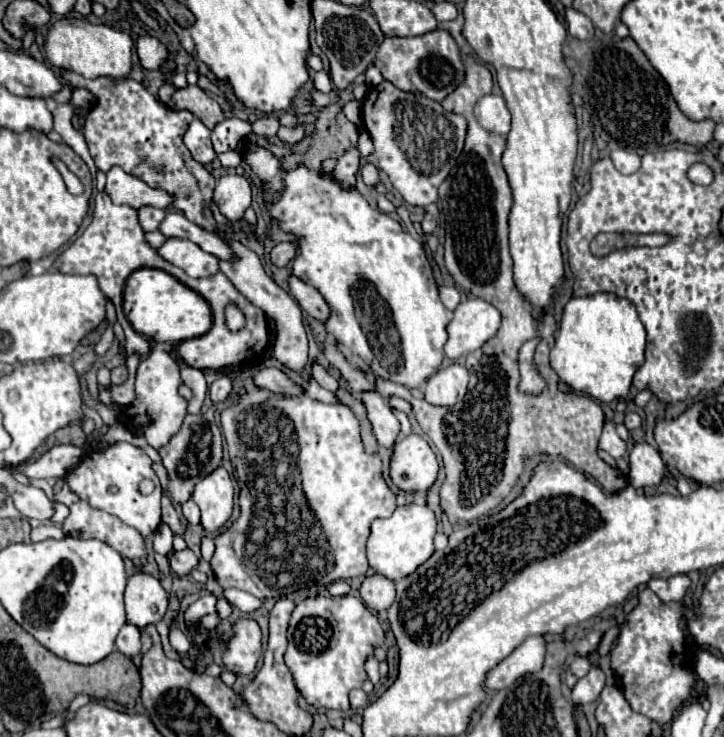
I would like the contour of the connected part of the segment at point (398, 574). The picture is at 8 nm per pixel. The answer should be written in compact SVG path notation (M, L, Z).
M398 506L390 518L372 522L368 538L368 562L376 574L382 574L384 578L398 582L404 576L410 576L420 564L424 564L434 554L434 536L436 516L428 506Z

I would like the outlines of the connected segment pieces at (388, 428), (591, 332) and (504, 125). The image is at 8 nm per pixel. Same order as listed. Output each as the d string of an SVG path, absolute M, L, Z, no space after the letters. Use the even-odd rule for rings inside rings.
M374 390L362 392L360 400L368 410L368 420L370 420L372 428L374 428L378 444L390 448L396 442L396 436L400 432L400 422L394 416L390 404L384 402L384 398Z
M598 292L584 298L572 298L564 306L556 344L550 350L550 364L560 380L576 392L590 394L600 402L622 400L630 394L632 376L644 364L646 330L630 300L616 294Z
M496 94L482 96L474 108L474 114L482 128L500 136L506 136L510 132L510 112L502 96Z

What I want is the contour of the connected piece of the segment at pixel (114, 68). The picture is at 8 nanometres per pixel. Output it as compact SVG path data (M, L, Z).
M62 18L52 22L46 36L46 54L50 64L82 74L84 78L108 76L114 80L128 78L132 72L132 38L108 26L90 24L84 18Z

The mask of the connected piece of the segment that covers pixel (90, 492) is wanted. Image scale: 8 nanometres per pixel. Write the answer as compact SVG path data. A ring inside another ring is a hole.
M116 442L104 450L94 450L82 458L82 462L70 470L66 476L70 490L84 502L88 502L92 508L104 510L108 514L118 516L124 524L136 528L142 536L150 536L156 532L158 524L162 522L160 518L160 498L162 498L162 488L158 484L158 476L152 468L152 460L148 454L130 444L130 442ZM142 478L152 478L156 482L156 490L150 496L144 496L138 490L138 484ZM116 486L118 492L110 492L110 488Z

